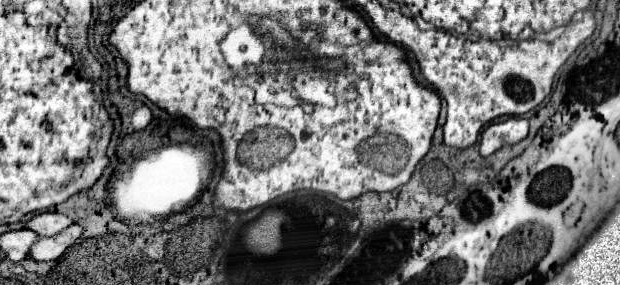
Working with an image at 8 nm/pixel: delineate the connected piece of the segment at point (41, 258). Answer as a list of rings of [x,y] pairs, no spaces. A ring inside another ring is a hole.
[[[78,224],[68,226],[64,232],[50,236],[50,238],[38,238],[38,242],[32,244],[30,248],[30,258],[36,262],[48,262],[48,260],[56,260],[64,254],[66,248],[70,248],[82,234],[82,228]]]

